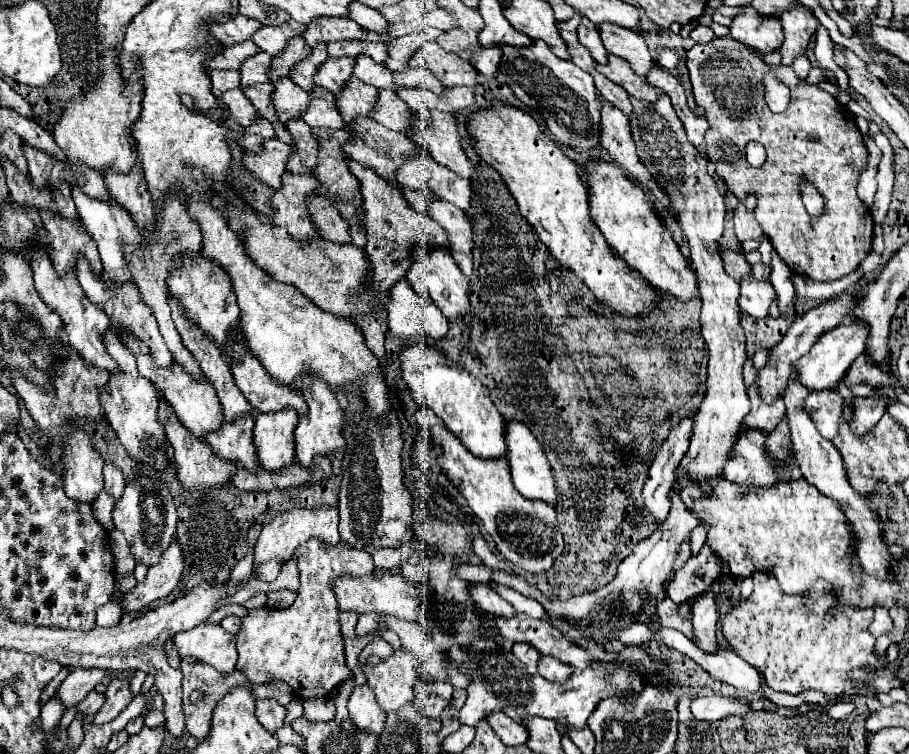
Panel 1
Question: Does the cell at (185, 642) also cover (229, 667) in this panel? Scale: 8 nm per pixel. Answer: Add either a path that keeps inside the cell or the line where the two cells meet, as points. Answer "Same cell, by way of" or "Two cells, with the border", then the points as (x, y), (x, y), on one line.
Same cell, by way of (210, 649)

